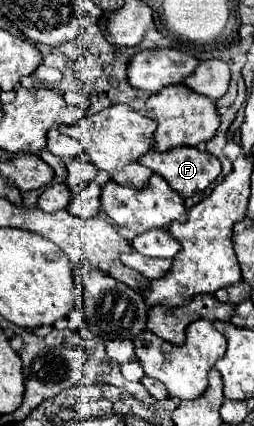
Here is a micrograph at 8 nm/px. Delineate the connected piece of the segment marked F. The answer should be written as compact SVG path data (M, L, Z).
M176 147L164 153L152 149L140 157L140 163L162 175L183 198L202 193L220 175L220 161L196 147Z

